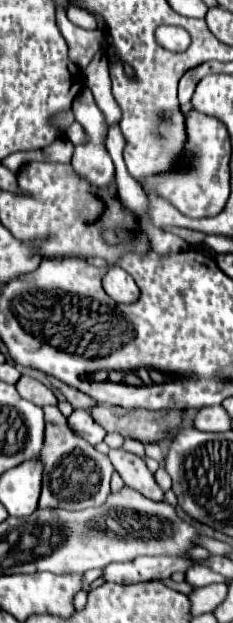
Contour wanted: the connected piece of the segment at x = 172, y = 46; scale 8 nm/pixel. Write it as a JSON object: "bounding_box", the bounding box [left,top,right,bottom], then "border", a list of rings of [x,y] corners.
{"bounding_box":[154,26,190,52],"border":[[[160,26],[154,36],[156,42],[170,52],[184,52],[190,46],[190,34],[178,26]]]}

